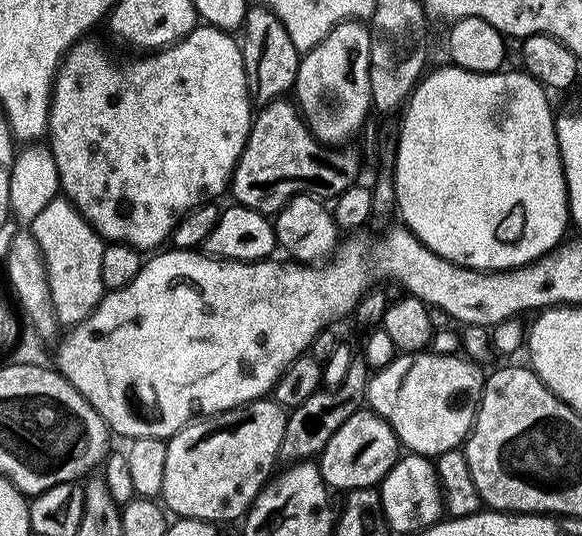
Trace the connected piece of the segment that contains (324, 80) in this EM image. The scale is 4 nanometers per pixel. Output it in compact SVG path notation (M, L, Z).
M348 20L346 24L336 24L333 31L323 41L310 48L300 59L297 78L293 89L293 100L307 129L324 146L343 146L350 136L355 136L367 120L367 112L372 111L369 90L369 50L371 49L371 29L366 23Z

